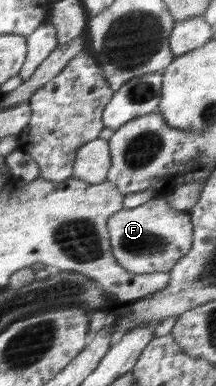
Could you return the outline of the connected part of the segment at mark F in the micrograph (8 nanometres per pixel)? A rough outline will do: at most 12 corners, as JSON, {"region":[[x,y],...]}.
{"region":[[165,197],[109,217],[117,264],[168,273],[195,242]]}

